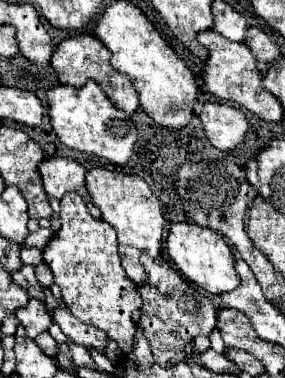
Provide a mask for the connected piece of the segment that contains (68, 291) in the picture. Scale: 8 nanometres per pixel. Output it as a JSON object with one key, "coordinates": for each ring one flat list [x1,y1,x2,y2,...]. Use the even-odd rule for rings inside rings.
{"coordinates":[[70,192,60,200,60,222,60,230,52,234,42,254,54,274,54,282,62,290,62,300,80,322,98,326,120,346,124,354,130,354,130,350,134,350,136,330,130,316,142,302,136,284,126,276,120,264,114,228,104,220,92,218,82,196,76,192]]}

